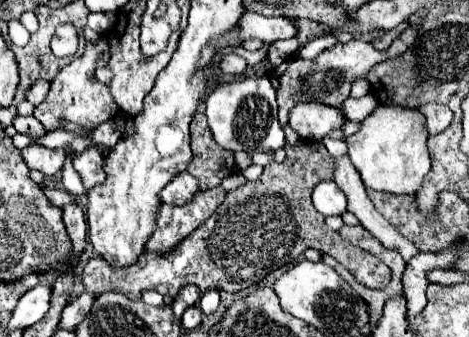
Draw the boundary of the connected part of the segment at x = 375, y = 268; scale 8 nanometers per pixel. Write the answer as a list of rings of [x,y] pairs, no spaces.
[[[300,140],[296,146],[286,142],[286,150],[294,150],[294,158],[302,158],[302,162],[306,162],[306,170],[302,172],[304,178],[286,174],[286,162],[272,162],[264,166],[264,172],[256,182],[246,182],[238,190],[228,192],[226,200],[214,210],[214,214],[174,250],[166,254],[146,250],[136,264],[126,268],[114,268],[102,256],[92,258],[82,274],[86,290],[94,294],[120,292],[130,300],[140,298],[142,290],[158,290],[160,294],[174,298],[180,288],[188,284],[198,286],[200,292],[212,288],[240,292],[258,284],[270,272],[296,264],[308,248],[334,256],[352,270],[356,280],[364,286],[386,286],[386,282],[390,282],[390,268],[374,254],[344,242],[338,232],[326,226],[324,216],[312,206],[310,194],[314,186],[322,180],[332,180],[334,160],[328,150],[318,140]]]

